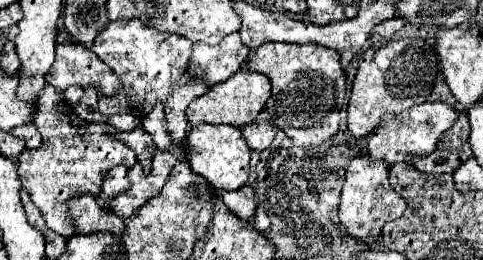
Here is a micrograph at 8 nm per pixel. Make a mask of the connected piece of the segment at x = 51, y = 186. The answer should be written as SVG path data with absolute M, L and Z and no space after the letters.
M53 86L43 88L37 100L33 124L43 136L43 142L39 148L25 150L19 156L19 180L45 218L47 228L55 230L63 238L69 238L75 234L75 224L69 216L67 202L83 194L99 196L105 174L115 166L131 168L137 158L129 146L123 146L123 142L107 134L109 124L93 124L81 120L65 102L65 96L59 94Z

